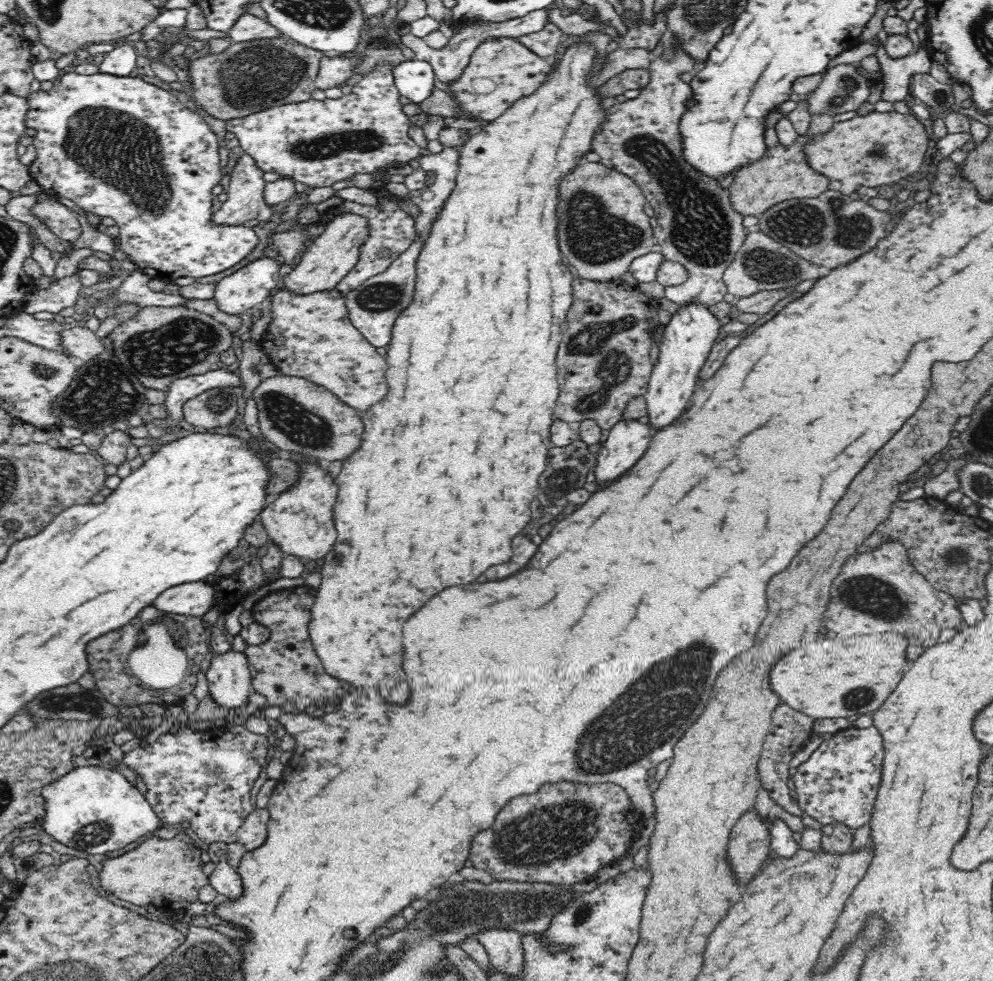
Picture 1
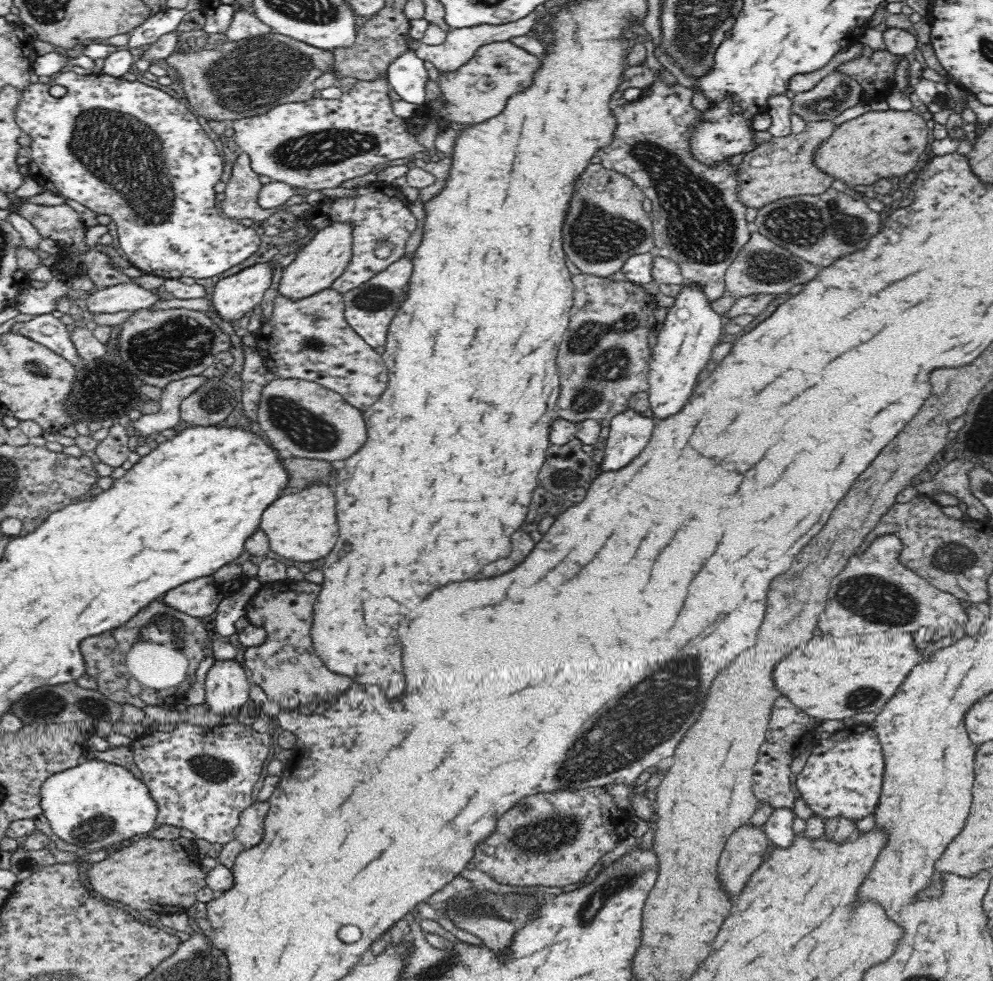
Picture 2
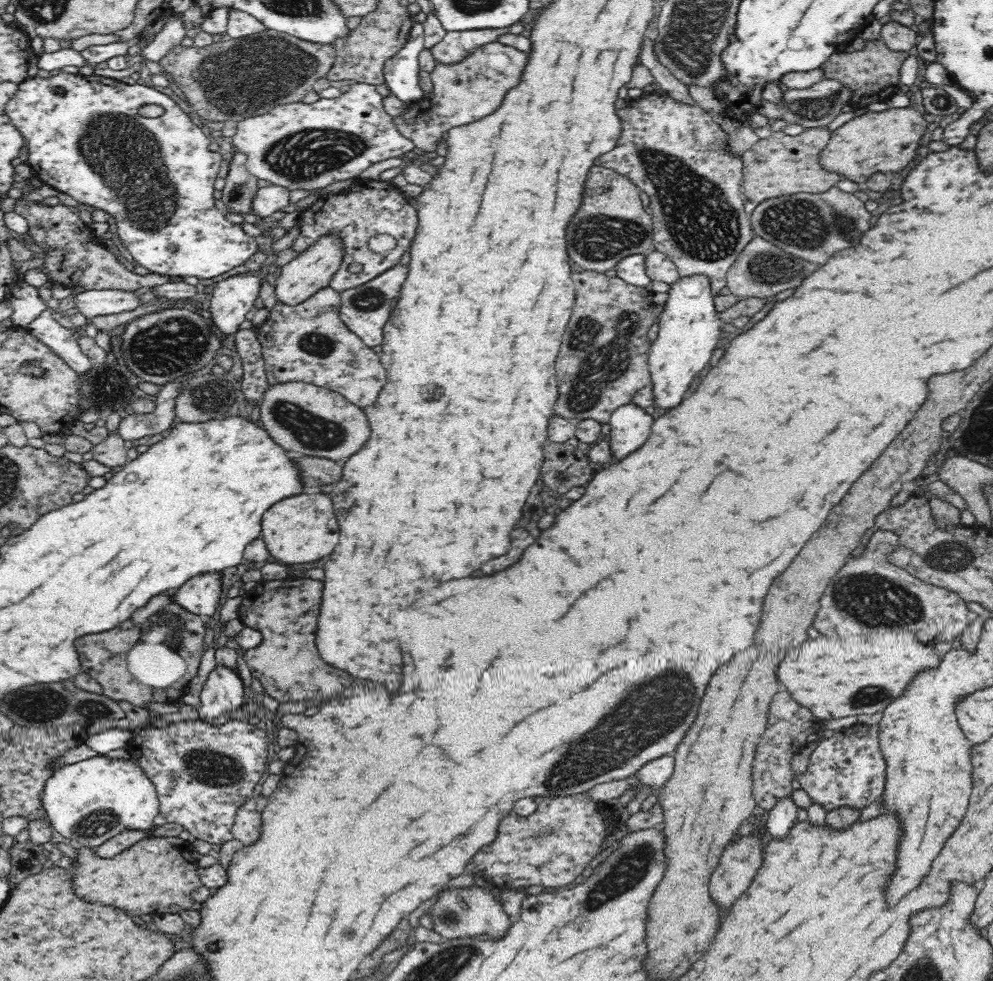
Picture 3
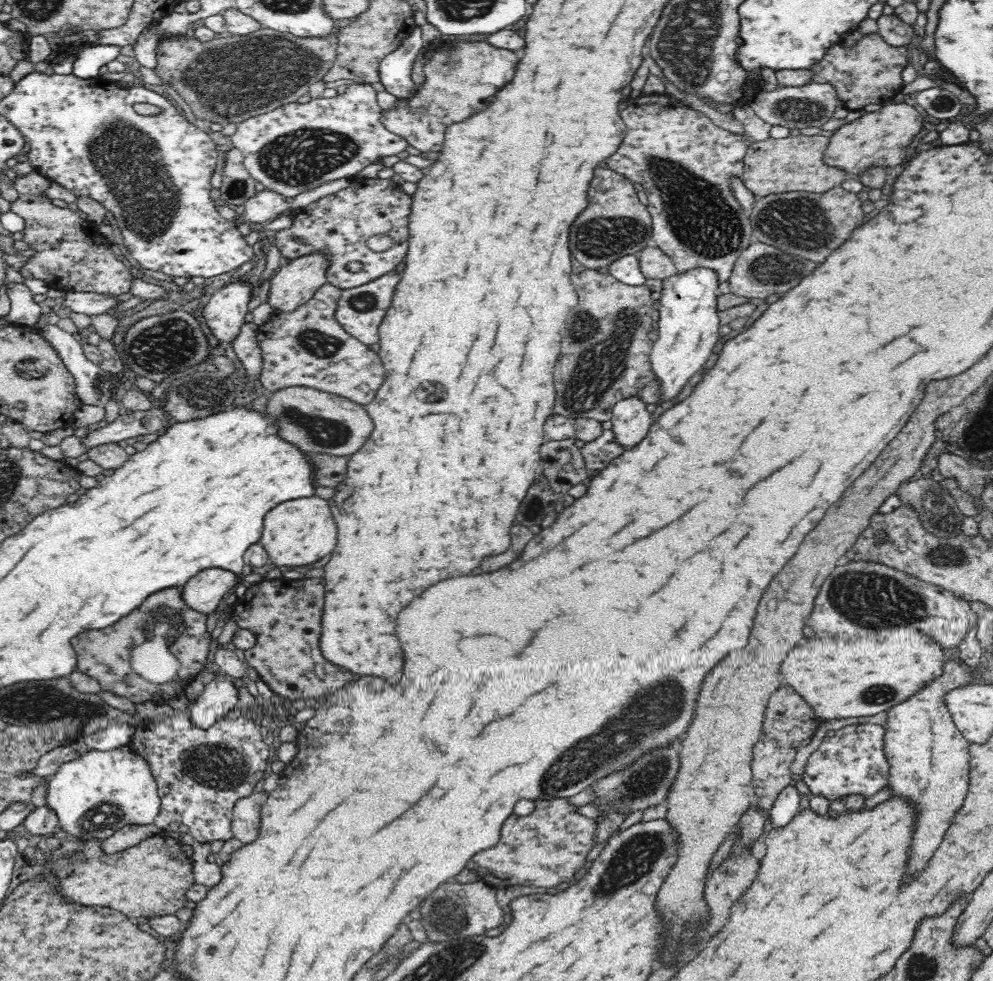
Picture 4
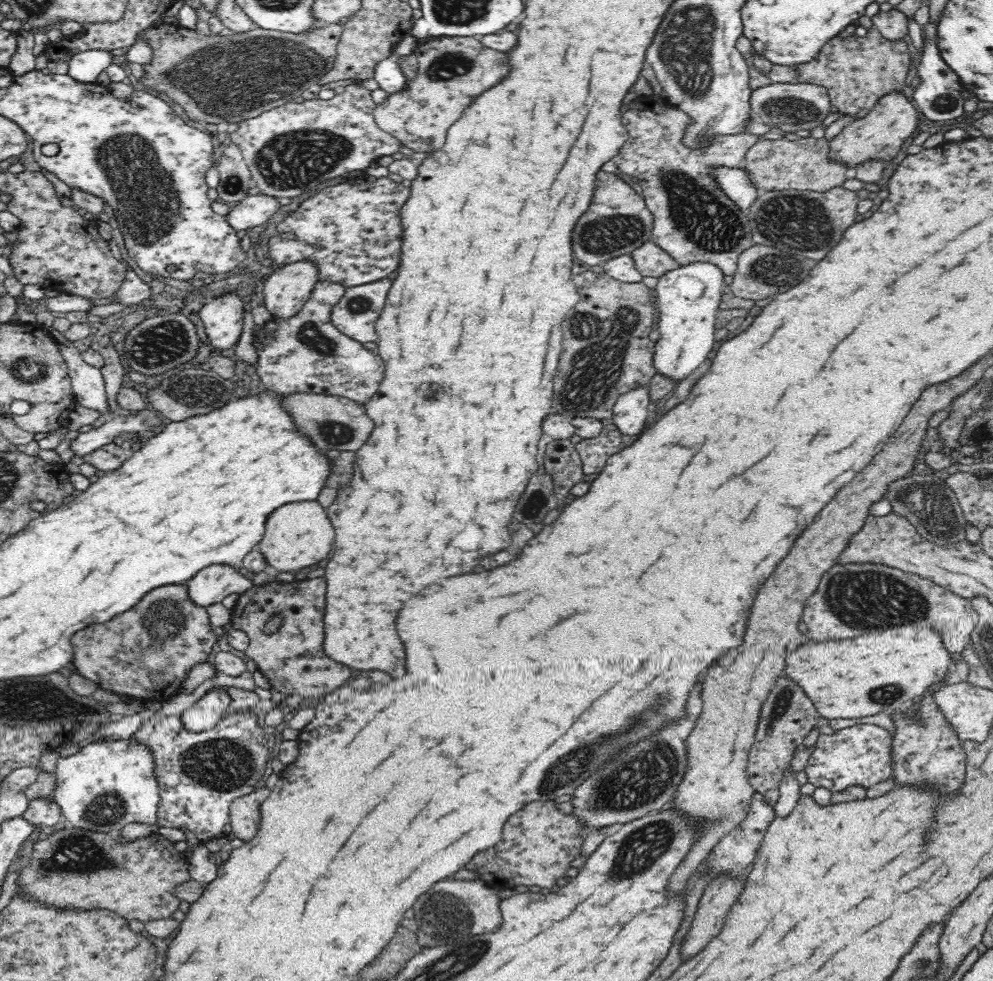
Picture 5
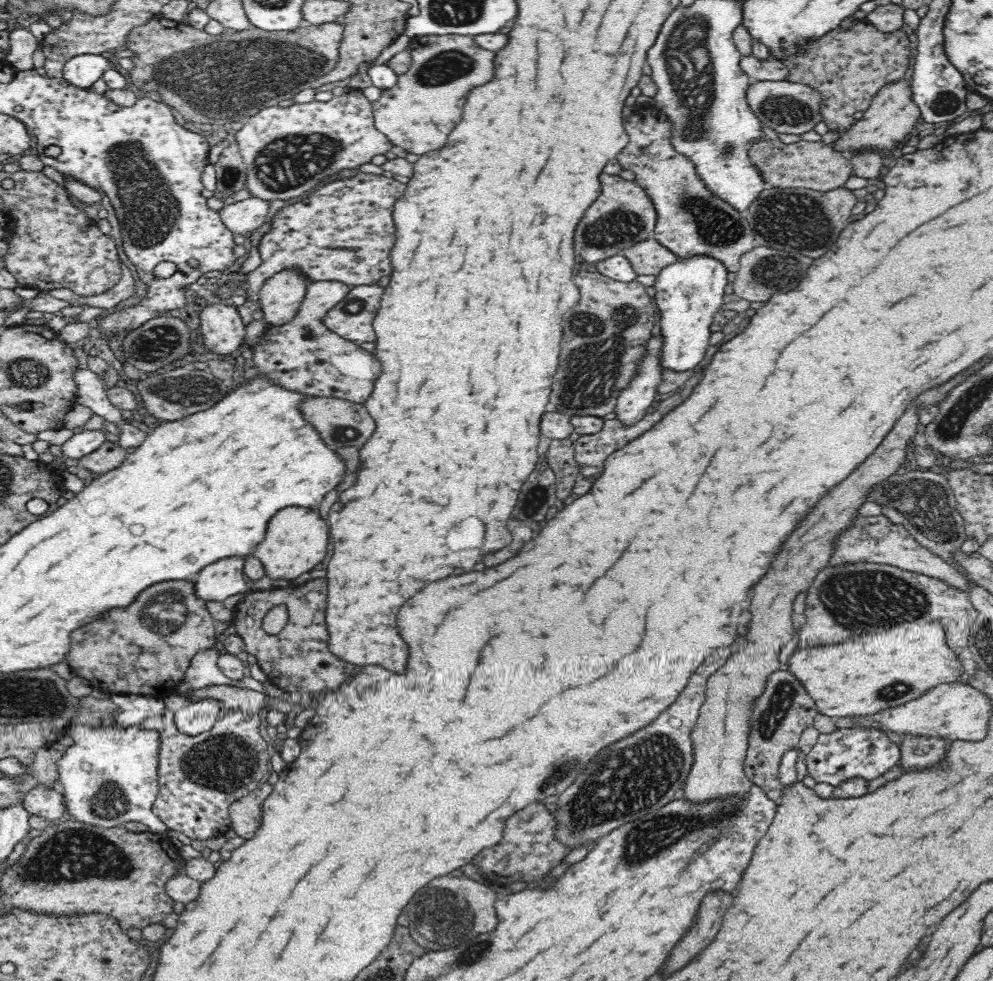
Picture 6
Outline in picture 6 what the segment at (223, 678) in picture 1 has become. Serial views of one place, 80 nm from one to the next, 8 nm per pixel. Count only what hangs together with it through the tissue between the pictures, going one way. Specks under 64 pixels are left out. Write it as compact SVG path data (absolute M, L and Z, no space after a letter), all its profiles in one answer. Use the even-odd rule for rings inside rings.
M202 699L174 712L174 725L180 733L198 736L212 730L214 724L221 716L222 703L214 699Z

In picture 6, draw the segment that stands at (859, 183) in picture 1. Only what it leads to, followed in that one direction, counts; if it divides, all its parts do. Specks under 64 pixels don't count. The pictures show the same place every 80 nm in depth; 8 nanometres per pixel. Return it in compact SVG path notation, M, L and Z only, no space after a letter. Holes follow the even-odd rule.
M903 78L888 82L874 94L874 98L870 100L870 106L864 111L863 118L858 120L850 130L840 135L834 148L847 155L858 150L866 150L866 148L873 148L880 153L890 150L904 136L908 136L908 132L916 126L919 118L921 118L920 109L913 101L910 82Z

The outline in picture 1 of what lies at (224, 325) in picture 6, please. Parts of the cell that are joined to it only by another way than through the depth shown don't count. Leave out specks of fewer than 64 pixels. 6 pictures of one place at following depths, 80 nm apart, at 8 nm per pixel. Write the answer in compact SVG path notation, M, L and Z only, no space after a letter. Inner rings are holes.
M279 257L257 259L222 278L215 286L213 299L223 313L239 315L258 307L278 284Z

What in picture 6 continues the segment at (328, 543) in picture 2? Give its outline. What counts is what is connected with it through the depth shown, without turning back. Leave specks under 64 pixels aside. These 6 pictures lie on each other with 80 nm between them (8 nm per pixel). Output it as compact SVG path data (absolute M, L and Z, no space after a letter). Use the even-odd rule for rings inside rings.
M290 506L270 518L266 538L256 548L253 547L250 554L262 563L264 575L268 578L292 582L304 572L314 570L314 566L326 558L328 540L328 524L318 516L318 512Z

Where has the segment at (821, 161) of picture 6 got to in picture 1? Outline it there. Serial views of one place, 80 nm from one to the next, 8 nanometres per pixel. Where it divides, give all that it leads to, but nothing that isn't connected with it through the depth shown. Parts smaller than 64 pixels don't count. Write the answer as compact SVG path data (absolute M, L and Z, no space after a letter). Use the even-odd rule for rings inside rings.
M827 114L811 116L810 127L802 134L797 135L792 144L778 142L775 146L766 146L766 152L760 160L750 162L746 166L740 166L729 186L730 200L734 210L744 216L748 214L758 215L778 202L792 198L816 198L818 194L828 192L828 178L818 174L808 166L805 146L816 136L830 132L834 128L833 118Z

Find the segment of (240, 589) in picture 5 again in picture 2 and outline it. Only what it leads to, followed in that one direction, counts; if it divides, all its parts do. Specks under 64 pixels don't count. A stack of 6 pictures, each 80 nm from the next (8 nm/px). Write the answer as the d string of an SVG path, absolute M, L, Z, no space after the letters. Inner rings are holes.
M210 575L182 583L169 590L161 599L168 607L203 619L217 612L217 607L224 600L224 596L220 585L214 580L213 575Z

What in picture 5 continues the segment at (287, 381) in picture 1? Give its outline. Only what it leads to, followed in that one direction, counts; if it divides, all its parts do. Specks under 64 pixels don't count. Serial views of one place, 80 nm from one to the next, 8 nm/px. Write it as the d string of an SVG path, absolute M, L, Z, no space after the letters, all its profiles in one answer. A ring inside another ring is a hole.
M292 394L286 395L284 404L290 410L300 432L310 434L310 438L322 450L358 450L374 430L374 422L368 418L365 405L346 398L324 394Z

